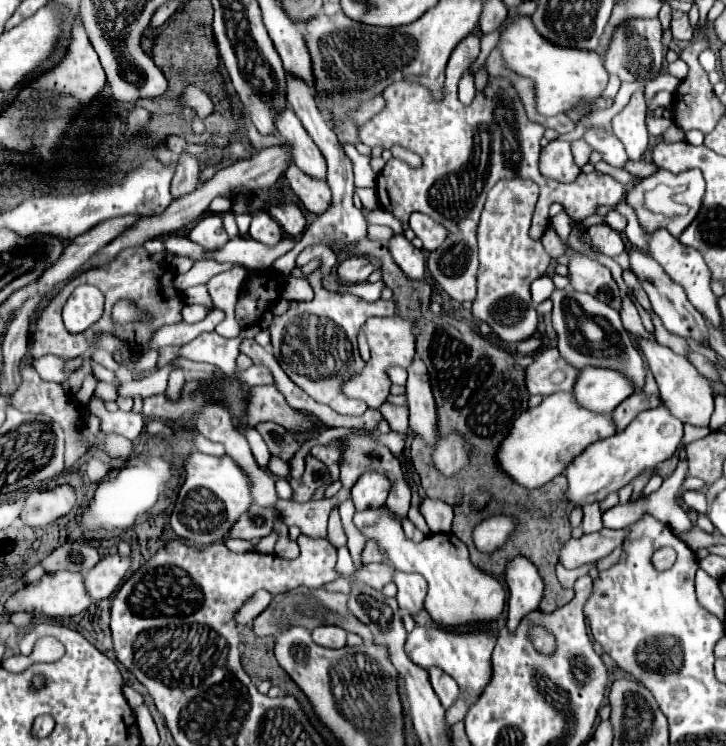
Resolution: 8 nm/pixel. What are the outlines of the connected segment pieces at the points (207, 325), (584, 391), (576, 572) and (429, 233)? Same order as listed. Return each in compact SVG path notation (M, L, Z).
M214 309L206 315L206 319L202 319L200 323L178 323L178 325L166 325L166 327L160 327L154 337L152 337L152 349L158 349L158 347L164 347L164 345L180 345L180 343L190 343L194 337L198 337L202 331L212 331L216 325L214 323L220 323L224 319L224 311L220 309Z
M586 367L578 373L574 383L574 399L580 407L610 415L620 401L632 395L630 381L622 377L622 373L614 373L612 369L594 369Z
M556 565L556 577L558 577L558 581L560 581L560 585L564 587L564 589L572 589L572 585L574 585L574 581L578 579L578 577L582 577L582 575L586 575L588 571L590 571L590 567L592 565L586 565L586 567L576 567L576 569L564 569L562 565Z
M412 213L409 226L423 243L423 249L431 252L438 249L446 239L446 229L432 217L422 213Z

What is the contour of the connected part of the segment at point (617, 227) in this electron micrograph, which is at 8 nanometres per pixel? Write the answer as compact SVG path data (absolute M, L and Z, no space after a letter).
M612 211L612 213L608 213L606 215L606 223L614 229L614 231L618 231L618 233L622 233L624 229L626 229L626 217L624 215L620 215L620 213L616 213L616 211Z

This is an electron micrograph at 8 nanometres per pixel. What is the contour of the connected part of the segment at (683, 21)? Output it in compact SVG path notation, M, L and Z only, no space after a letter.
M672 11L672 35L678 41L690 41L694 37L694 31L688 23L688 15L684 11Z

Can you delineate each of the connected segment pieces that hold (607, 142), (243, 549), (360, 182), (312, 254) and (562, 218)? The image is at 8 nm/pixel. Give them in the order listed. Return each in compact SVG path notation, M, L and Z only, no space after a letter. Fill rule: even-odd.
M590 127L586 133L584 133L584 139L586 143L598 151L602 155L602 159L618 169L622 169L622 165L628 161L626 157L626 151L624 151L624 145L622 141L614 135L614 133L608 133L606 137L598 137L596 133L596 127Z
M228 539L228 541L226 541L226 547L228 547L230 551L236 551L236 553L248 553L248 551L254 549L250 541L242 541L242 539Z
M344 145L346 155L352 159L356 187L376 187L376 173L370 167L370 157L364 157L356 151L354 145Z
M310 245L306 247L300 255L298 255L298 265L306 265L308 261L318 259L320 267L318 269L332 269L336 265L336 255L334 249L330 249L328 245Z
M562 209L556 217L552 217L552 227L556 229L556 233L562 237L562 241L566 243L566 237L568 237L568 233L572 231L572 219L570 219L570 215Z

